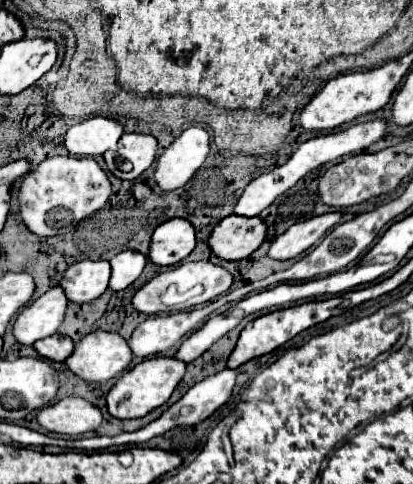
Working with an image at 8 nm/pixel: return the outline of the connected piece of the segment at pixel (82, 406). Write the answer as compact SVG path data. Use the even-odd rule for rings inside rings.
M63 398L37 412L37 422L55 434L79 436L101 426L101 412L83 398Z

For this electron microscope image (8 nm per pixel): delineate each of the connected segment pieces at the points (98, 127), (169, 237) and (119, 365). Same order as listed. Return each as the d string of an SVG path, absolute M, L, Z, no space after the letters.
M89 118L71 126L65 134L65 148L75 156L97 156L113 150L123 134L117 120L111 118Z
M171 218L159 224L151 238L149 260L157 266L173 266L195 248L195 230L185 218Z
M95 330L75 344L65 364L85 382L105 382L123 374L131 358L133 354L119 334Z

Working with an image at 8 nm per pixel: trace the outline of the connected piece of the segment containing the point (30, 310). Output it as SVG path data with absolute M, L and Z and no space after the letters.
M55 286L39 296L33 304L23 308L13 324L13 336L19 344L31 346L41 338L57 332L67 312L65 292Z

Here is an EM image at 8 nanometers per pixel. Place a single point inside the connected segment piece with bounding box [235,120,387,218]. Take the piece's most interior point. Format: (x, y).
(262, 191)

